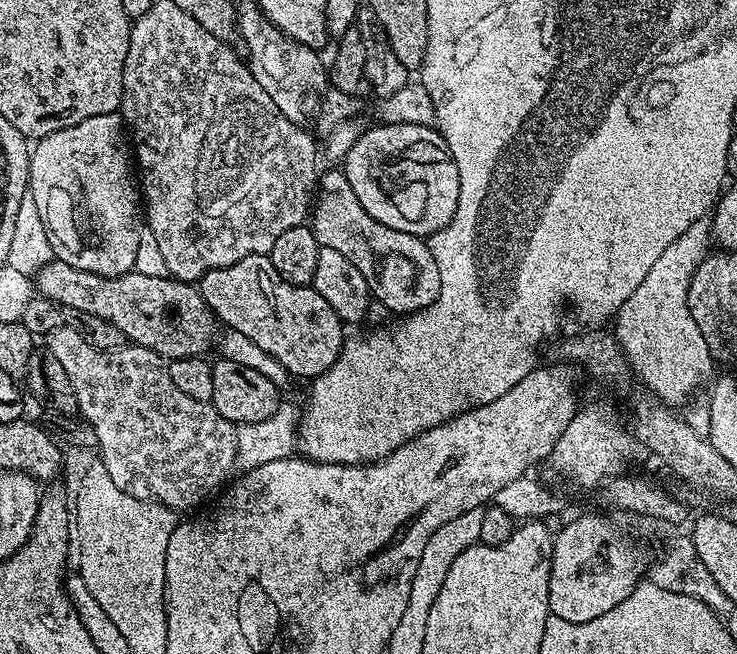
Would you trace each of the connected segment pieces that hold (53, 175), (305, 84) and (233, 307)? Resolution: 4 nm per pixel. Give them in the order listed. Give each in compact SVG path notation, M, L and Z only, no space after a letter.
M116 112L102 114L98 118L86 118L86 122L78 122L78 126L70 126L66 130L58 130L49 136L41 136L35 141L28 162L28 192L34 198L34 206L38 206L42 226L46 226L46 238L50 238L53 257L78 270L86 270L99 276L121 276L133 271L138 258L138 242L142 239L142 192L138 187L138 176L134 171L134 156L130 151L130 140L126 135L126 125Z
M248 2L244 9L238 12L238 36L248 47L246 63L251 68L254 78L258 78L258 86L270 94L274 106L290 118L290 122L301 126L307 125L307 120L312 120L316 116L316 111L320 108L320 99L324 96L324 91L330 88L330 72L320 61L321 53L310 46L302 46L294 42L278 26L274 26L263 12L256 7L255 3Z
M267 255L247 256L230 266L210 270L198 281L198 287L202 298L208 303L208 309L225 329L246 334L246 338L266 350L270 358L278 358L278 362L282 362L284 369L293 377L315 378L338 362L346 339L344 321L338 318L338 314L334 314L334 306L330 306L330 302L326 302L326 298L322 298L322 294L318 294L315 288L286 282L282 274L274 270Z

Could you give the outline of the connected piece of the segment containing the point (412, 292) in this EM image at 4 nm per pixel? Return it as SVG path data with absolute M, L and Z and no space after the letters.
M343 169L319 177L310 220L312 233L321 248L337 250L366 278L372 297L396 316L411 315L429 308L441 292L441 275L431 245L423 238L383 226L370 217L355 197Z

